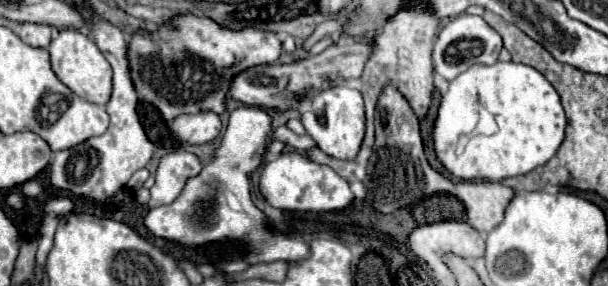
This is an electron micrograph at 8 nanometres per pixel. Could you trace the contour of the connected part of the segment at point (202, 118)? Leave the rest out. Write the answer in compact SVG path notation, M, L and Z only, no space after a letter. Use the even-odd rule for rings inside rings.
M200 112L192 116L178 116L170 124L170 130L180 142L202 146L220 136L222 122L220 122L220 116L214 112Z

